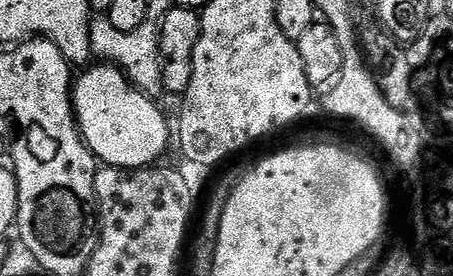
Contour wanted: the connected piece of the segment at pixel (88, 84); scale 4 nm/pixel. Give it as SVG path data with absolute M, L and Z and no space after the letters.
M91 65L86 68L87 71L83 76L76 78L73 83L73 102L75 104L75 121L79 125L79 133L83 136L83 141L86 143L87 148L95 154L96 160L100 164L109 166L109 167L150 167L152 165L158 164L160 162L159 159L163 154L167 151L167 142L172 142L173 139L173 131L167 128L167 119L163 116L163 111L158 107L157 104L154 103L152 96L148 94L146 91L140 91L138 87L134 87L134 85L128 81L126 75L123 74L122 71L119 70L118 67L114 65Z

